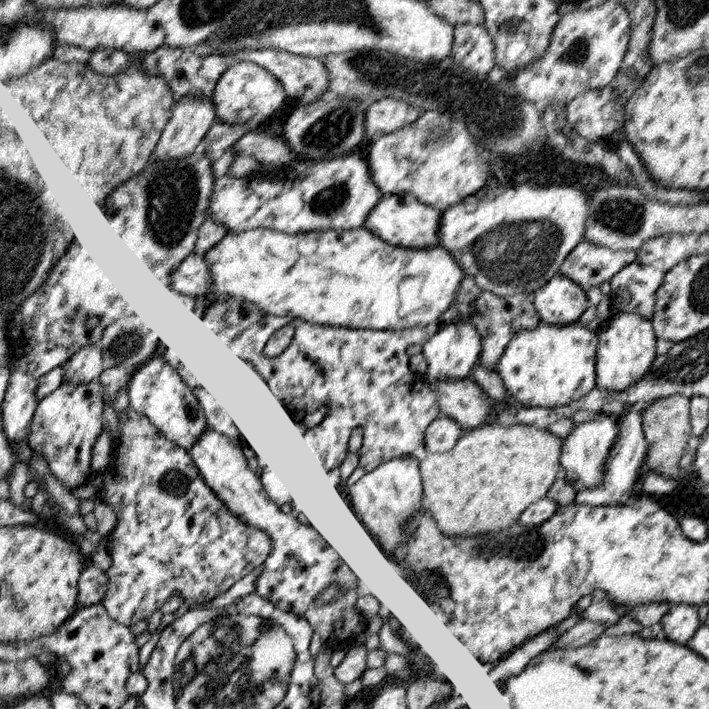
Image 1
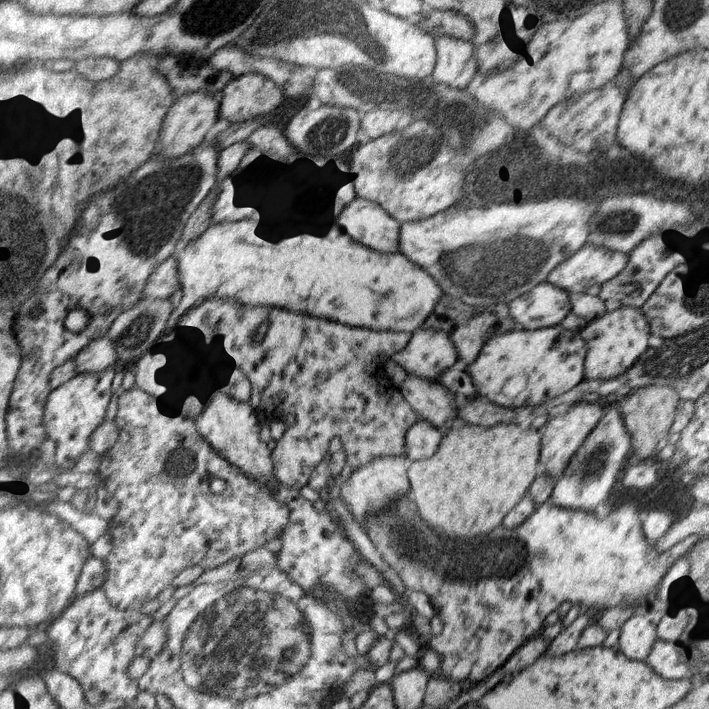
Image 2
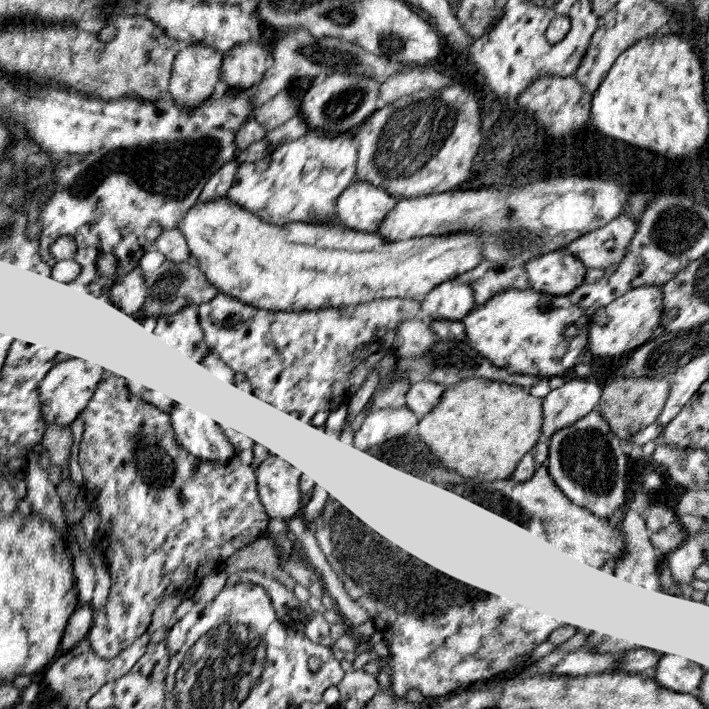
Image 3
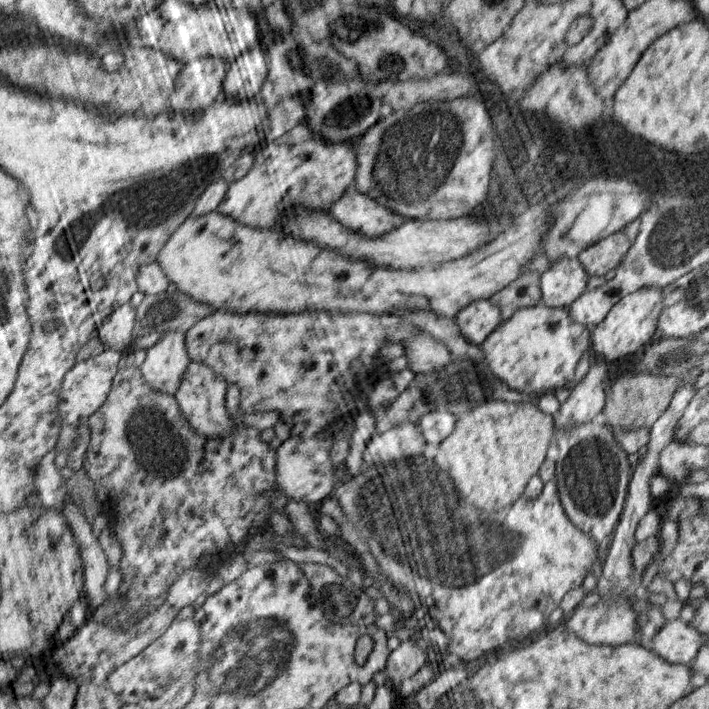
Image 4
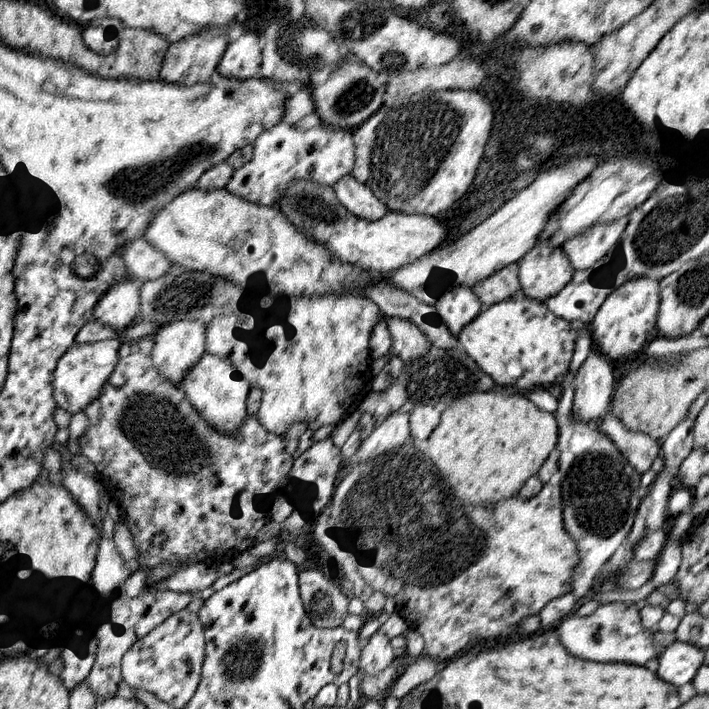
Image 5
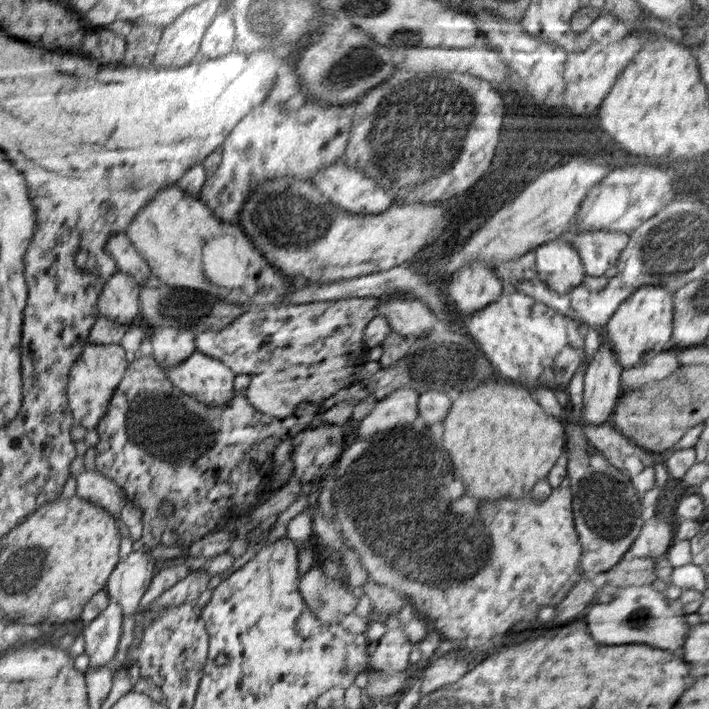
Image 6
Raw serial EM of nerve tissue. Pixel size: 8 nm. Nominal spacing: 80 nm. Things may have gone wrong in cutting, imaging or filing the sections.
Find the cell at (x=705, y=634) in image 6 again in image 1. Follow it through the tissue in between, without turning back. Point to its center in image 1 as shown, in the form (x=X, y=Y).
(x=680, y=625)

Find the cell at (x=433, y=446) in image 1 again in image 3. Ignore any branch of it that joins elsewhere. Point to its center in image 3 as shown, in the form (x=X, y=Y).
(x=424, y=397)

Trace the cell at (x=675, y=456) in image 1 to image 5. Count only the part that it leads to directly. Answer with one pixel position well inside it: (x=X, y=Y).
(x=653, y=400)

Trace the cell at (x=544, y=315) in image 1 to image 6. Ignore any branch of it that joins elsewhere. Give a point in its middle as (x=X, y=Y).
(x=558, y=266)

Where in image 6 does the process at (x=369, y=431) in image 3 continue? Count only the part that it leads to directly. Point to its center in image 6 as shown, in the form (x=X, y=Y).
(x=400, y=409)

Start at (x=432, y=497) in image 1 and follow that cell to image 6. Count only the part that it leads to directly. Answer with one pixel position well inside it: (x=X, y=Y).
(x=500, y=442)

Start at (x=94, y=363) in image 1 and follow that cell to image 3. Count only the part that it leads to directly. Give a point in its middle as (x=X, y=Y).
(x=131, y=293)

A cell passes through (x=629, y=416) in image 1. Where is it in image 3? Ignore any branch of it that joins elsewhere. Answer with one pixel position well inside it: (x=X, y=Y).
(x=588, y=464)

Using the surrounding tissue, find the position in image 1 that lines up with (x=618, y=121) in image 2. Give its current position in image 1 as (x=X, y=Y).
(x=623, y=117)

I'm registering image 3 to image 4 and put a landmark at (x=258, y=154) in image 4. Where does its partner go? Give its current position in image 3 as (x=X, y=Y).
(x=263, y=140)

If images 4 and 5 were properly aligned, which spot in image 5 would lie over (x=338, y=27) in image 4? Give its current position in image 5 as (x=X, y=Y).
(x=335, y=23)

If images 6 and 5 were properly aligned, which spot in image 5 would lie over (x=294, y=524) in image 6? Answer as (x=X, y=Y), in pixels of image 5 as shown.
(x=293, y=541)

